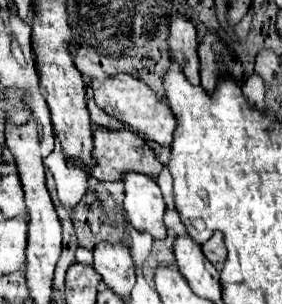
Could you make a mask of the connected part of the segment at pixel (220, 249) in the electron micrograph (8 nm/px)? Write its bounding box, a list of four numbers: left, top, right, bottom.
[202,231,226,269]

